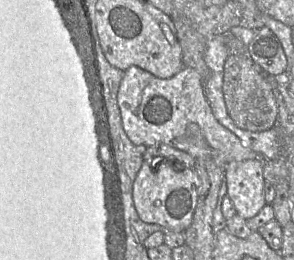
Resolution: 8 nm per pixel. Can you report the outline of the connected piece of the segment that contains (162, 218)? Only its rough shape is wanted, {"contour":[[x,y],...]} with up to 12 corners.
{"contour":[[144,160],[133,184],[139,218],[171,232],[191,225],[195,168]]}

